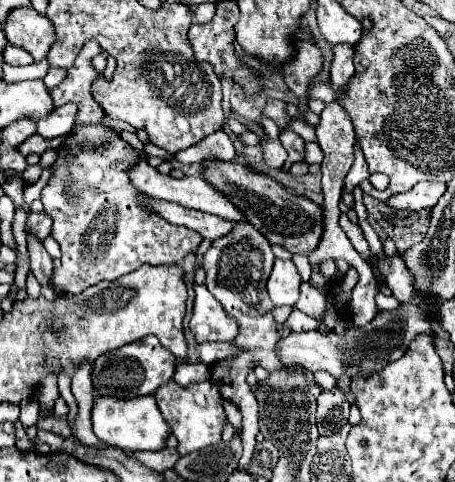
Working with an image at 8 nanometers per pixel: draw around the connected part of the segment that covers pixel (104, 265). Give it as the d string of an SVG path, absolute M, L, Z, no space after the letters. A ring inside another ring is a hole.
M88 41L66 79L50 91L56 107L68 101L78 103L78 129L64 143L66 149L60 151L54 163L54 175L42 189L44 211L54 219L52 237L62 247L62 265L54 269L50 283L66 293L80 293L88 285L96 285L104 279L114 281L142 265L172 265L184 255L194 253L202 241L196 231L172 225L134 201L138 191L128 179L128 169L136 161L134 151L120 139L118 131L100 125L104 111L90 95L90 85L98 77L92 57L100 51L96 41ZM52 205L62 207L52 211Z

